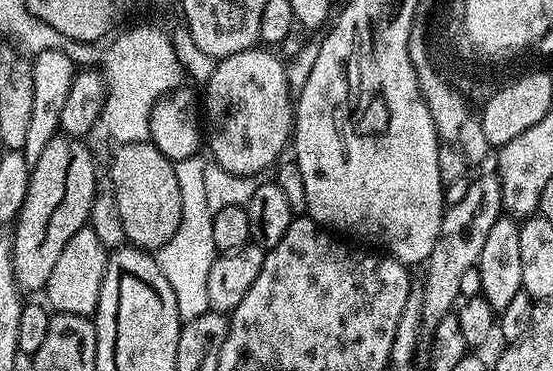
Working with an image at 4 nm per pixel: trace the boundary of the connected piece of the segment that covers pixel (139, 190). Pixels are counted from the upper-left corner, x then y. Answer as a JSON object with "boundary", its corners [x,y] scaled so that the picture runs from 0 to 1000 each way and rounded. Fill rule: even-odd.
{"boundary":[[[266,380],[219,391],[206,407],[197,485],[212,536],[212,569],[219,569],[219,612],[226,612],[226,633],[242,668],[284,677],[306,655],[306,644],[313,644],[313,623],[320,623],[320,601],[327,601],[327,504],[320,504],[316,447],[280,391]]]}

